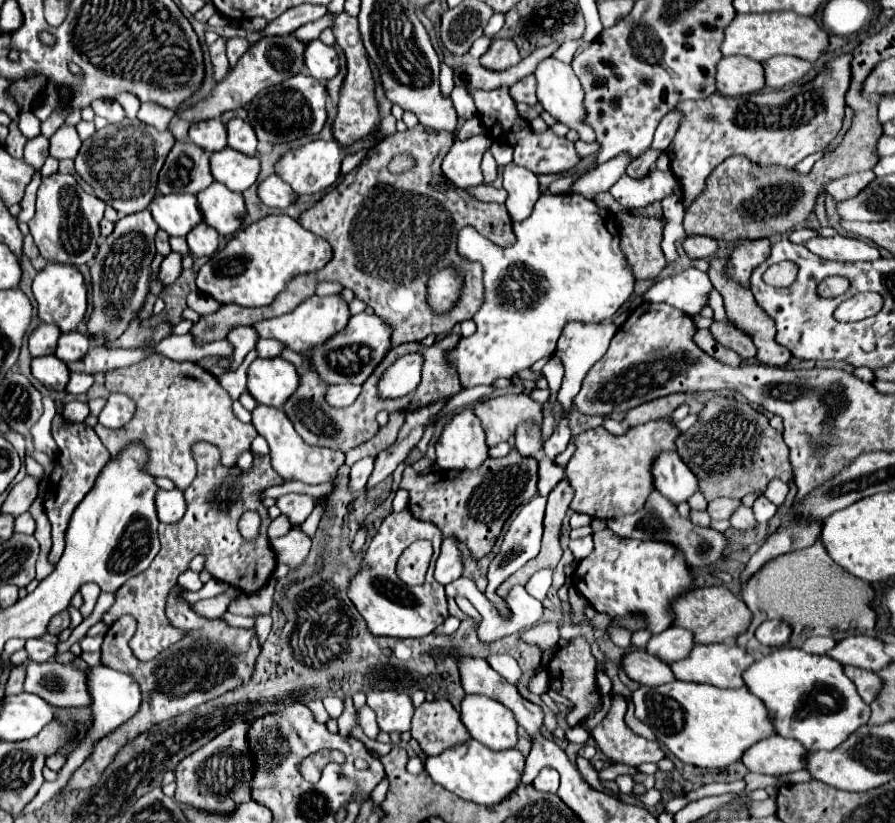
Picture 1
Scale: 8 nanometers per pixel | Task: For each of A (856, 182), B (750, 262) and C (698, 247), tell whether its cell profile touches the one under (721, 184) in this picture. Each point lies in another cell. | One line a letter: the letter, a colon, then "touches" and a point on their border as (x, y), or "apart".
A: touches (844, 176)
B: touches (755, 239)
C: touches (704, 235)

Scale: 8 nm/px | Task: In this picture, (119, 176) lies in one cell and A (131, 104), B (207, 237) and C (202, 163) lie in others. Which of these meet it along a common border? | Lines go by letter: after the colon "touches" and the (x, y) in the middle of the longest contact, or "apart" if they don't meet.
A: touches (130, 120)
B: apart
C: touches (161, 168)

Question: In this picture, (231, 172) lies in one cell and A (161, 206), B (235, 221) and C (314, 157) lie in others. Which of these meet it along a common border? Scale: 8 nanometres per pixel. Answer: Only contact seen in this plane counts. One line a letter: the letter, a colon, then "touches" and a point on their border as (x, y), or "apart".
A: apart
B: touches (227, 187)
C: apart

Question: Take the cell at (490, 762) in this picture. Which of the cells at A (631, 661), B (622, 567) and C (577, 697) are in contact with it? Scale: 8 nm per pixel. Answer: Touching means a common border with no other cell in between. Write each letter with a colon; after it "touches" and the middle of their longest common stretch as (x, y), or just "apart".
A: apart
B: apart
C: apart

